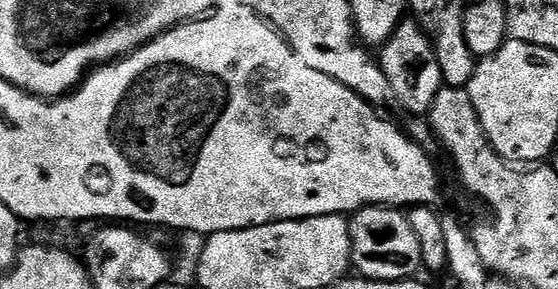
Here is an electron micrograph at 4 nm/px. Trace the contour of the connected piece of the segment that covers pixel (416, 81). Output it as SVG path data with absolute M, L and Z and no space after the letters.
M402 19L395 27L393 36L380 46L381 70L387 75L392 96L406 109L409 115L428 114L435 103L435 95L443 87L437 53L433 50L433 37L422 27L420 20Z

